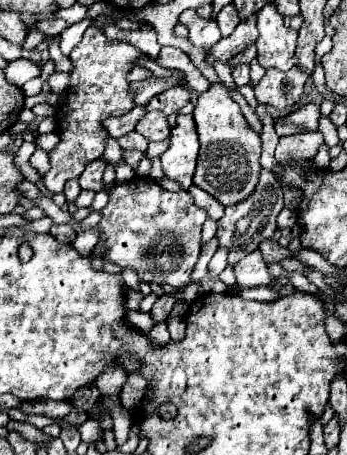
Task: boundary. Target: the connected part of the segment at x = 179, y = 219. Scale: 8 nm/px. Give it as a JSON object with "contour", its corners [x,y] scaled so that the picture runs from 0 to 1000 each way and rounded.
{"contour":[[[389,387],[383,396],[354,400],[354,404],[331,400],[326,409],[303,409],[303,422],[314,426],[314,444],[291,462],[291,484],[280,492],[280,505],[291,510],[285,536],[303,541],[297,567],[308,567],[314,576],[326,576],[337,585],[383,589],[395,602],[504,598],[504,602],[522,602],[522,615],[499,620],[499,624],[539,629],[550,615],[545,607],[556,598],[556,585],[573,571],[579,556],[582,501],[599,477],[591,462],[579,462],[573,453],[556,448],[556,435],[545,422],[533,422],[533,418],[481,422],[452,400],[441,400],[441,391],[412,391],[412,387]]]}

